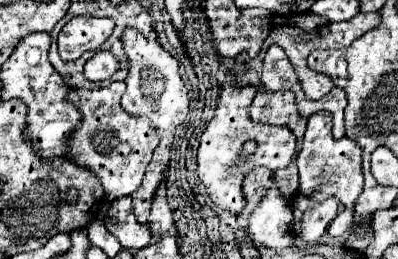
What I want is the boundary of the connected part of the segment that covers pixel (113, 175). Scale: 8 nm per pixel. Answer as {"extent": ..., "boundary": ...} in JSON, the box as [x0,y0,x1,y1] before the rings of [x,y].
{"extent":[67,81,159,201],"boundary":[[[119,81],[93,91],[69,89],[67,93],[67,99],[75,103],[75,107],[83,115],[79,127],[73,131],[67,143],[69,159],[79,167],[91,169],[101,179],[109,201],[131,195],[139,187],[145,175],[145,167],[149,165],[151,155],[159,143],[159,137],[155,135],[147,119],[135,119],[123,111],[121,97],[125,93],[125,87],[125,81]]]}

